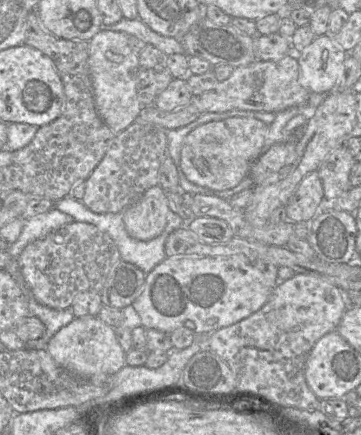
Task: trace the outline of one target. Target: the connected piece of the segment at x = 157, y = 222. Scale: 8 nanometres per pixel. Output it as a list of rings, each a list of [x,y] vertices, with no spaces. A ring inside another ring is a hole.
[[[158,185],[153,186],[123,211],[126,231],[136,240],[152,240],[166,228],[169,212],[167,192]]]

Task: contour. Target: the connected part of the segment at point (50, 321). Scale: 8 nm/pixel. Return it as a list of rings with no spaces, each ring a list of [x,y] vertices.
[[[29,297],[29,311],[31,316],[39,318],[44,324],[45,331],[43,335],[33,341],[27,341],[26,348],[23,349],[46,349],[46,345],[50,338],[58,332],[58,330],[75,319],[71,308],[54,309],[37,302]]]

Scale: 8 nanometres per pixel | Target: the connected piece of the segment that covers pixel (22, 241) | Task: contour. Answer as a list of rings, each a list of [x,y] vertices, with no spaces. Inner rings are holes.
[[[55,207],[45,213],[24,219],[24,225],[18,239],[6,251],[11,257],[17,258],[29,243],[74,221],[72,216],[57,210]]]

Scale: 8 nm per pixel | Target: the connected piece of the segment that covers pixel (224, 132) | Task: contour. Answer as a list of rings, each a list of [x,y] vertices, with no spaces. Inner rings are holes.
[[[229,117],[211,121],[192,130],[184,139],[180,168],[195,185],[215,191],[232,189],[248,174],[263,153],[269,125],[253,117]]]

